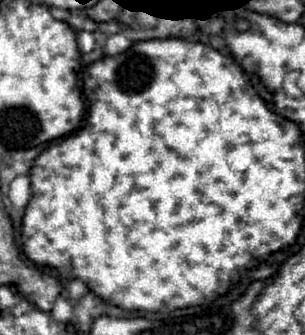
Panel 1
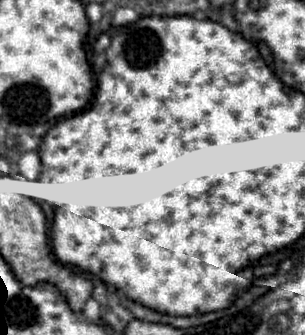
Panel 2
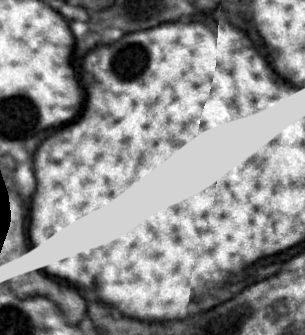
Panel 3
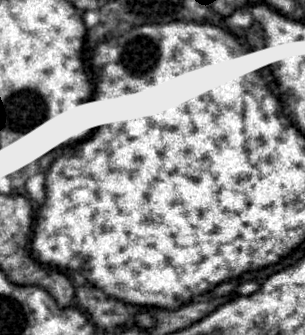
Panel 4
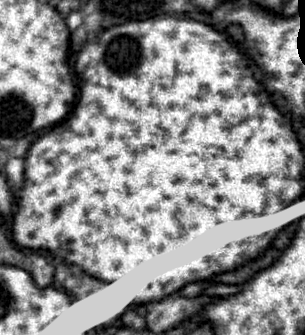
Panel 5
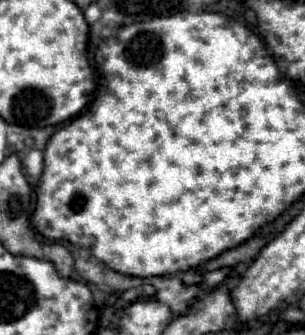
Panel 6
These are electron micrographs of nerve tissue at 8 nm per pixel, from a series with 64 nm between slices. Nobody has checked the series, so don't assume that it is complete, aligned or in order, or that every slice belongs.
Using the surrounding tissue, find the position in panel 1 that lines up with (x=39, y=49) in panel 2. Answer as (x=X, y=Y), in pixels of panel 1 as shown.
(x=31, y=73)

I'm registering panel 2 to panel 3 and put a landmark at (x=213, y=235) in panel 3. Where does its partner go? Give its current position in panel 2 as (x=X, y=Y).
(x=202, y=234)

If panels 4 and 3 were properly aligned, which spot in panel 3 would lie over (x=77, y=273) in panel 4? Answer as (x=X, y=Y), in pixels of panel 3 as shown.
(x=88, y=288)

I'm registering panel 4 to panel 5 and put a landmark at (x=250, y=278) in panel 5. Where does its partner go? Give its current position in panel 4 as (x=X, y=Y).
(x=261, y=278)

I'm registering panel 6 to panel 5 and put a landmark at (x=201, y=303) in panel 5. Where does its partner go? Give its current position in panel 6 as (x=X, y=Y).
(x=216, y=285)

